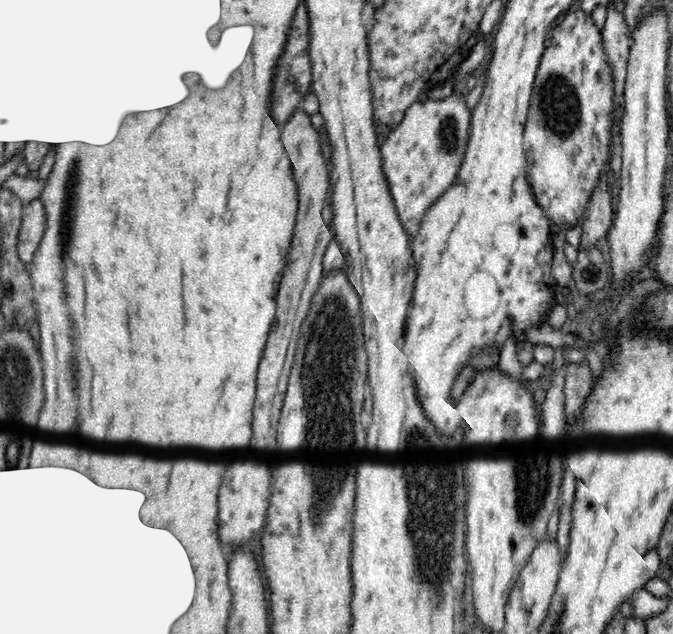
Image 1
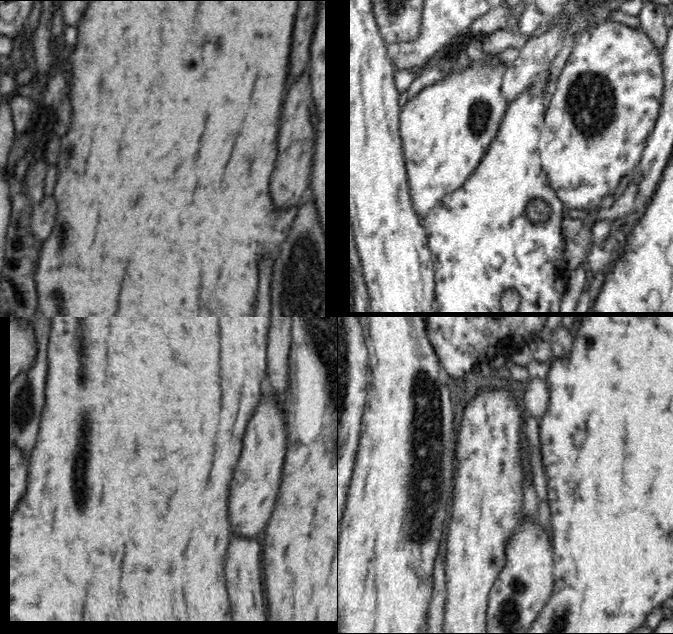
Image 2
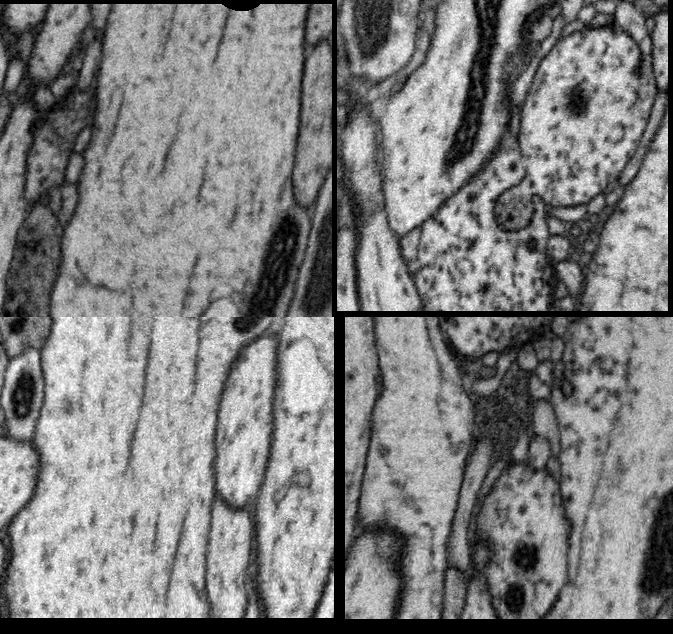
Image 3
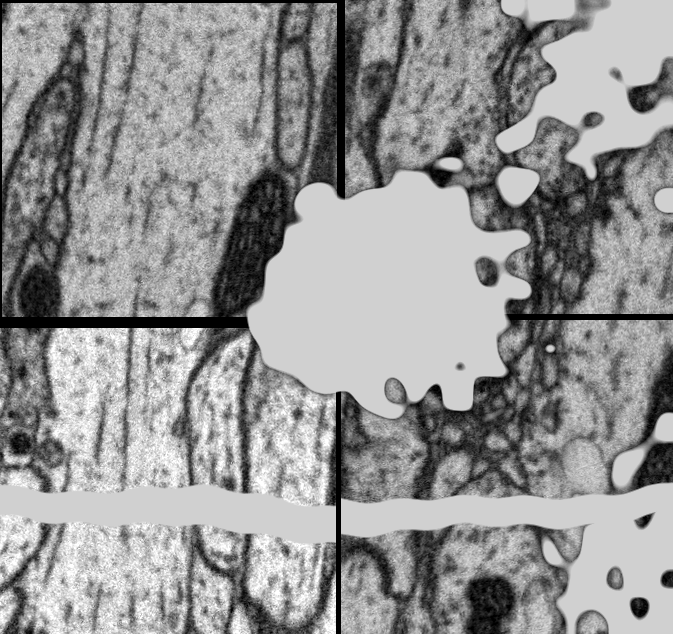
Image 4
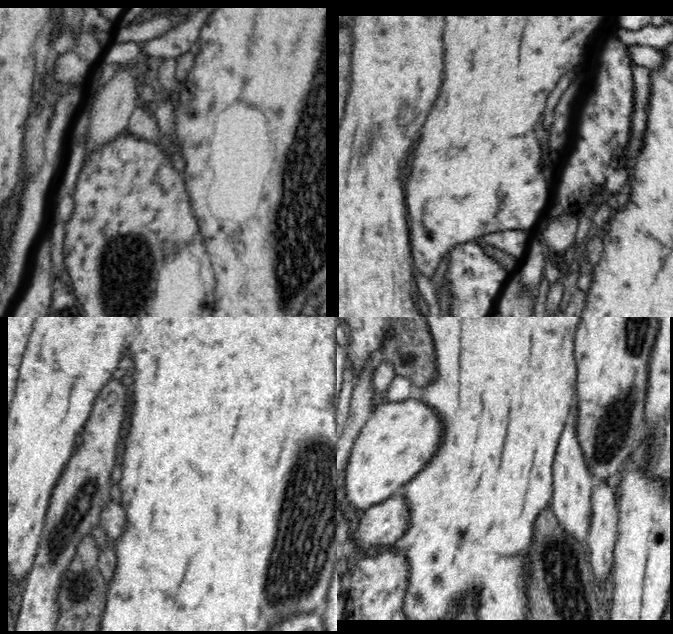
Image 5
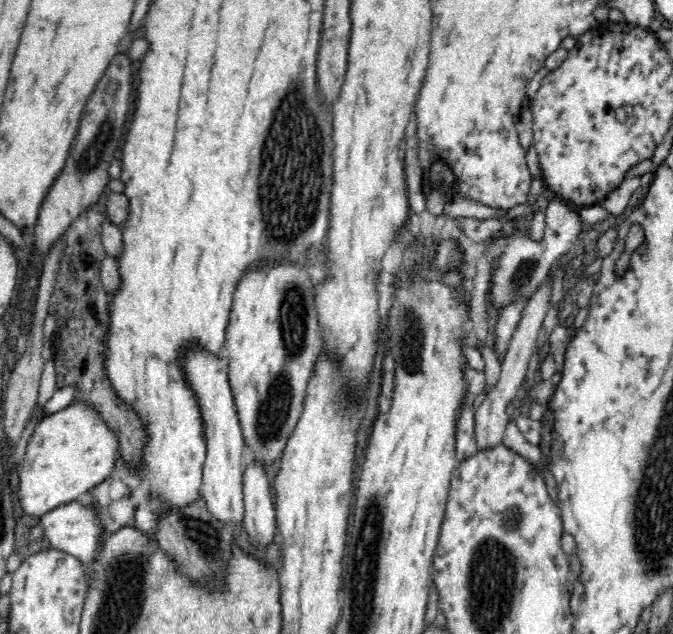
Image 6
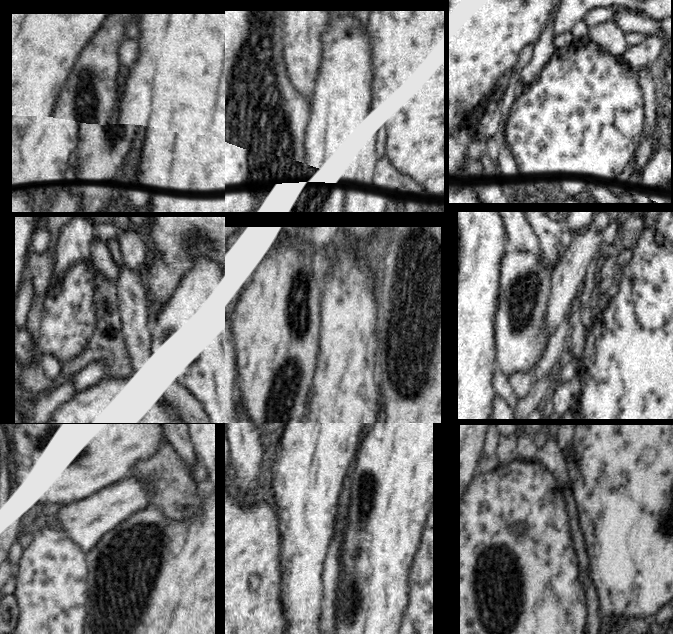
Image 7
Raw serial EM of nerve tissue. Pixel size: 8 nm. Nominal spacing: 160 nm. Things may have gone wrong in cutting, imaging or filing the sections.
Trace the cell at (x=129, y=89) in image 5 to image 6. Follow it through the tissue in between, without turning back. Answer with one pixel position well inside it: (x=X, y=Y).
(x=491, y=420)

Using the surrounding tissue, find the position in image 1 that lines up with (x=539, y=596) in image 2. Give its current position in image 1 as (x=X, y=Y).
(x=547, y=584)

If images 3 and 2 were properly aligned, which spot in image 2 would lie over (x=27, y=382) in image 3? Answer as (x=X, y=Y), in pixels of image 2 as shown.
(x=40, y=370)

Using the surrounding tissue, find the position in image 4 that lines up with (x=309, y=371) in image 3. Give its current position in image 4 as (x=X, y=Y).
(x=269, y=398)

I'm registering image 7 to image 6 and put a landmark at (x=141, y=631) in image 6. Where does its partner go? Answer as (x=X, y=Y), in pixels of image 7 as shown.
(x=137, y=627)

